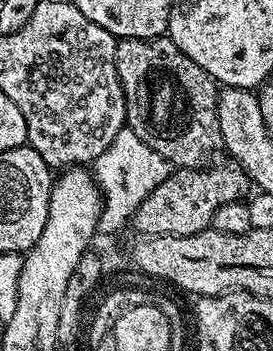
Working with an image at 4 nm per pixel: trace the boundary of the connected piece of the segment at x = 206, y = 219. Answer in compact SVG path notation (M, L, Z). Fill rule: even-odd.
M238 164L230 165L176 169L164 182L157 184L157 188L145 198L141 208L137 208L133 226L136 226L140 230L138 233L143 236L189 236L208 229L213 220L213 212L217 212L221 204L238 202L248 193L247 173Z

